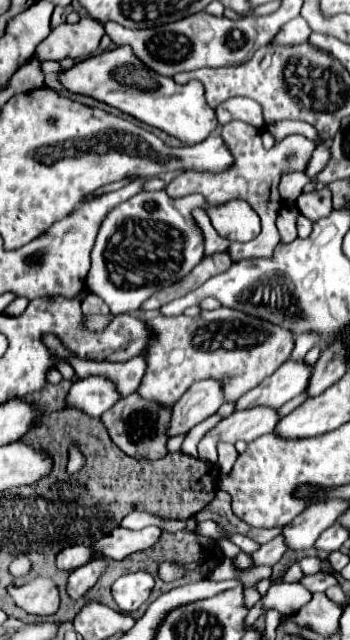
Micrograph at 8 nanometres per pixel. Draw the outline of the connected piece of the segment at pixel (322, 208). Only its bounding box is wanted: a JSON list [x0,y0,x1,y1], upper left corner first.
[297,188,333,222]

